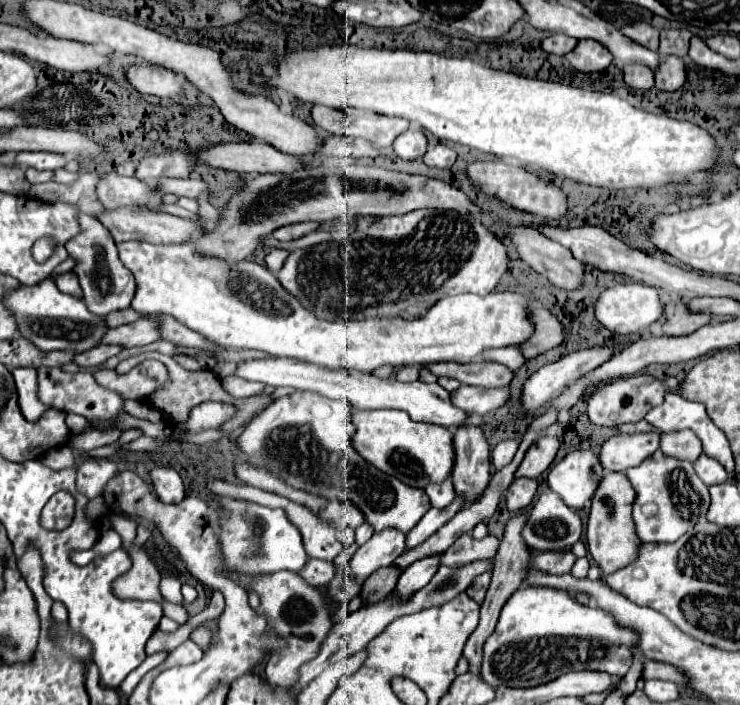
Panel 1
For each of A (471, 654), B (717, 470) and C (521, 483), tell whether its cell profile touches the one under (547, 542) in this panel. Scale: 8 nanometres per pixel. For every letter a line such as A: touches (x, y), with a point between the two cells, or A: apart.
A: touches (522, 536)
B: apart
C: touches (533, 499)

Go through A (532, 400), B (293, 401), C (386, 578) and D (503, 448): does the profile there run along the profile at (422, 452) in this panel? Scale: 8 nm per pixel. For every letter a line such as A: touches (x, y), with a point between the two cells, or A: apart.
A: apart
B: touches (373, 465)
C: apart
D: apart

